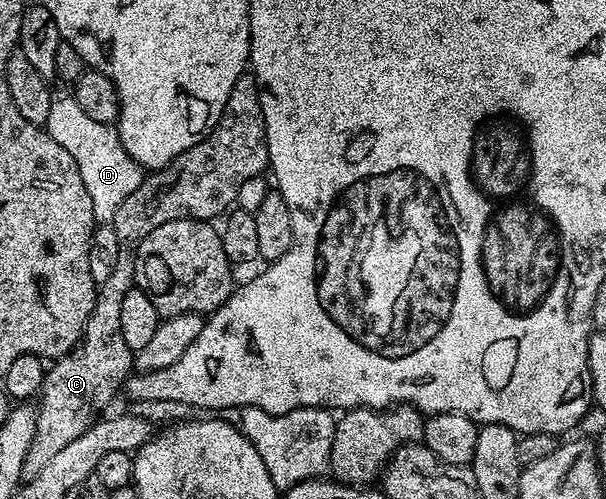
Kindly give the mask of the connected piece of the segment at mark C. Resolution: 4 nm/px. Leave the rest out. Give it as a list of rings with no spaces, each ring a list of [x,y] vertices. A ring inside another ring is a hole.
[[[244,73],[237,77],[237,85],[233,85],[233,93],[229,93],[229,101],[214,129],[169,165],[152,170],[121,201],[113,224],[119,242],[117,266],[105,282],[98,284],[93,313],[89,313],[79,346],[47,367],[43,389],[37,396],[39,407],[35,411],[33,441],[24,461],[24,480],[37,477],[60,449],[65,449],[69,441],[77,441],[85,429],[94,425],[133,374],[133,353],[121,334],[121,305],[125,293],[133,290],[135,251],[139,242],[169,221],[218,220],[234,204],[241,184],[249,181],[249,177],[263,175],[268,167],[267,130],[259,86],[254,74]]]

